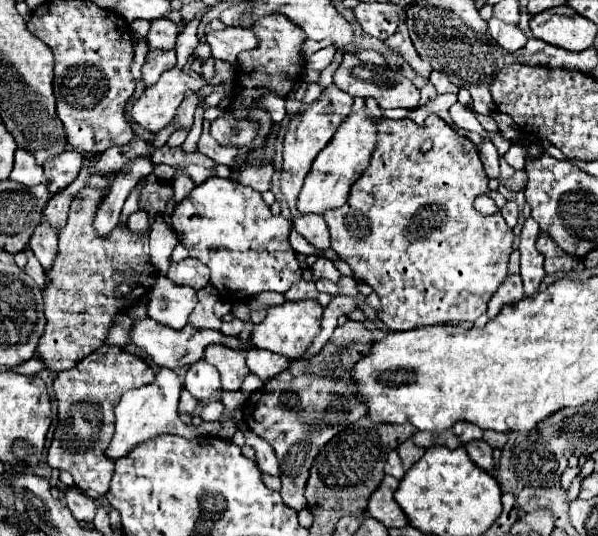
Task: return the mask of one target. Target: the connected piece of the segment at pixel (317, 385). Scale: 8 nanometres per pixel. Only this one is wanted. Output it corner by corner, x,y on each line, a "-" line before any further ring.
345,322
337,326
325,348
311,360
295,360
289,370
283,370
261,390
247,398
243,404
243,418
247,426
263,440
271,444
279,460
281,478
281,498
293,510
305,508
305,482
309,468
327,440
337,432
365,416
365,406
351,394
351,366
357,364
371,348
373,332
363,326
363,322

